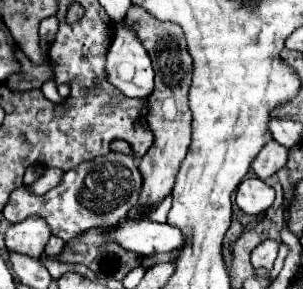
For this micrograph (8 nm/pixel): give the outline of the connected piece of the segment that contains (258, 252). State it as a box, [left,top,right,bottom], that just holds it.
[252,240,278,270]

